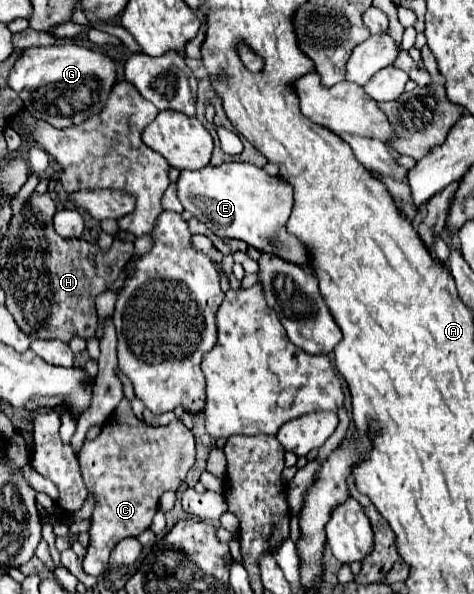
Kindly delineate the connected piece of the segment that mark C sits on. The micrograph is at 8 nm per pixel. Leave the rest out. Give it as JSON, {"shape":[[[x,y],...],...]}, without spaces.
{"shape":[[[126,398],[114,410],[112,418],[106,420],[102,432],[94,440],[84,440],[78,452],[78,462],[84,484],[96,498],[88,554],[82,562],[86,574],[100,576],[108,564],[112,548],[120,540],[142,534],[150,528],[160,496],[166,490],[178,490],[186,472],[194,464],[194,456],[194,436],[182,422],[174,420],[168,426],[148,426],[132,414]]]}

